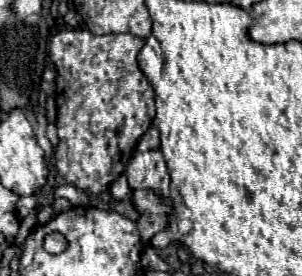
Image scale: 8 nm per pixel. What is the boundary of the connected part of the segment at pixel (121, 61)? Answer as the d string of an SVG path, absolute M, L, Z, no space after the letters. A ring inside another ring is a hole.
M62 30L50 42L50 58L56 64L58 72L56 86L62 86L62 94L56 94L56 128L60 138L60 144L54 150L56 168L68 184L74 184L84 192L104 192L104 188L126 170L126 162L132 158L136 142L152 124L156 94L138 66L138 52L142 46L144 40L132 34L94 36L88 30Z

